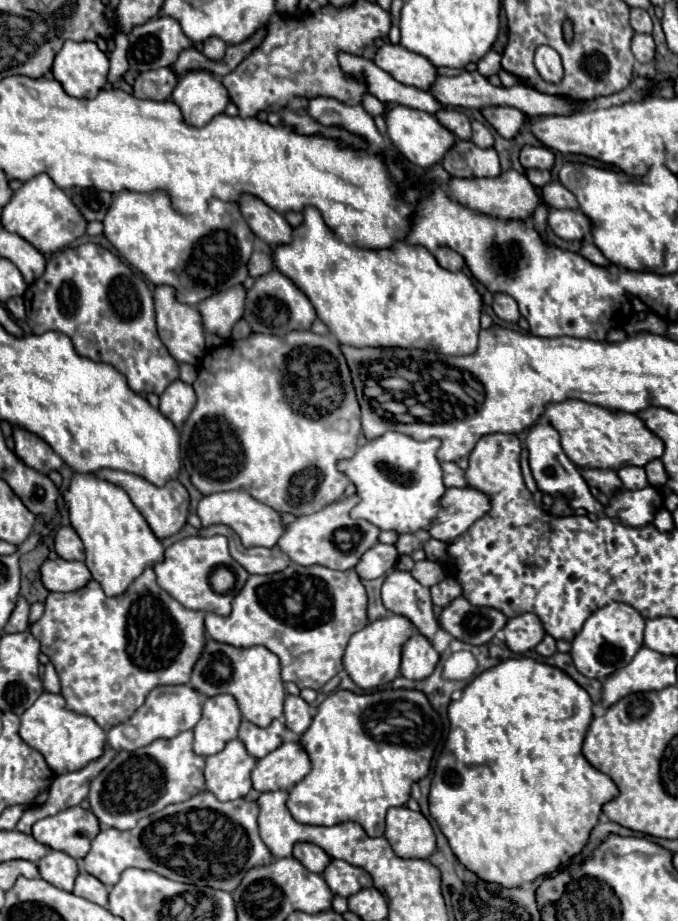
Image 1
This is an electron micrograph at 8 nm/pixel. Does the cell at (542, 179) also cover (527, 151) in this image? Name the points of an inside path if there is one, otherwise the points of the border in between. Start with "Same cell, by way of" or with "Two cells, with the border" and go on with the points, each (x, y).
Two cells, with the border (526, 170), (537, 168), (540, 170), (550, 171)

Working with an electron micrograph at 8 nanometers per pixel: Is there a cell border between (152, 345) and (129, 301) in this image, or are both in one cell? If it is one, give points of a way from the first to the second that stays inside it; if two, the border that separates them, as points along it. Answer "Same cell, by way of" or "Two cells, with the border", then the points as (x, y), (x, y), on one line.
Same cell, by way of (148, 345)

